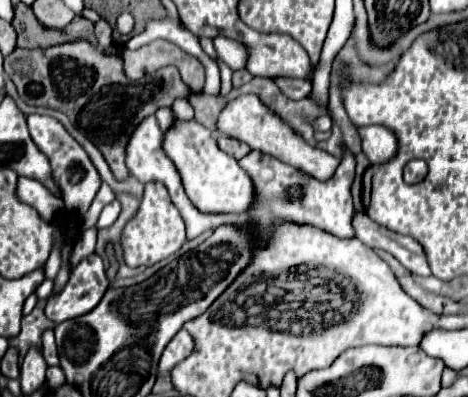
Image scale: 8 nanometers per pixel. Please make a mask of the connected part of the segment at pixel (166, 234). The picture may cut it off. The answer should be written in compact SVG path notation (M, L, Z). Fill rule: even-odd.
M147 184L143 202L135 214L135 218L123 230L123 250L125 264L135 266L153 266L171 254L175 254L187 242L185 224L179 210L171 204L167 188L163 184Z

